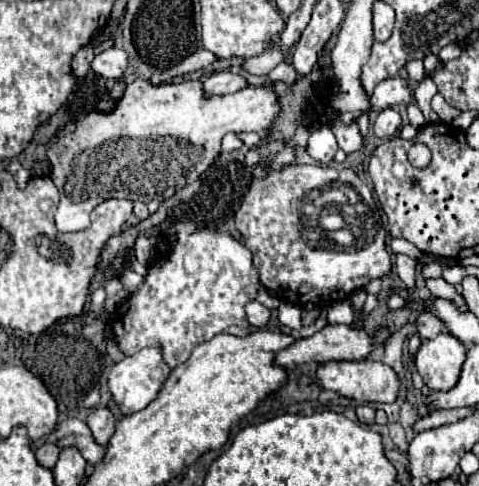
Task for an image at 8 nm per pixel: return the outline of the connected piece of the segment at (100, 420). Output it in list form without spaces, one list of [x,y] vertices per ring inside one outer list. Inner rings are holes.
[[[94,408],[94,410],[90,410],[86,424],[92,430],[92,436],[94,436],[96,444],[106,446],[110,436],[114,434],[116,418],[114,418],[114,414],[108,408]]]

